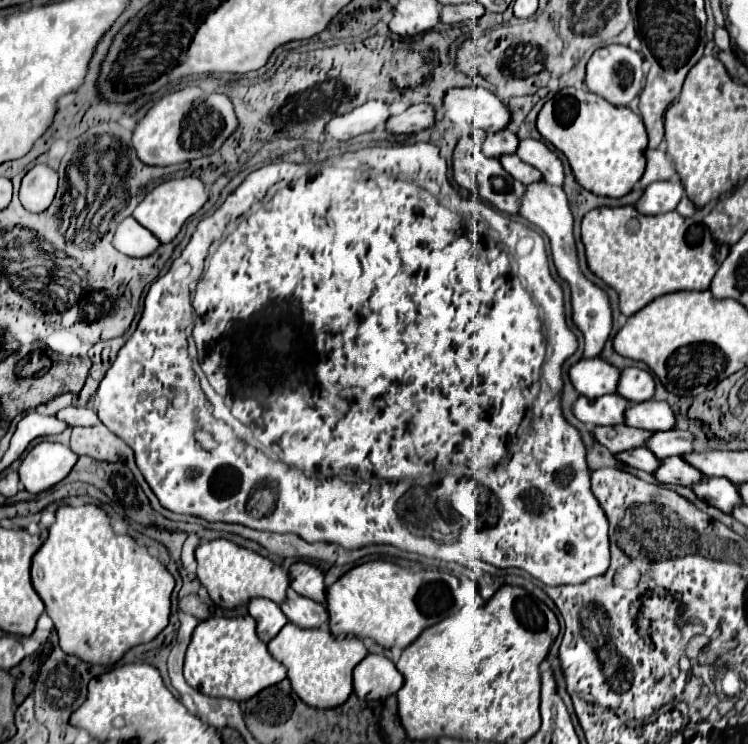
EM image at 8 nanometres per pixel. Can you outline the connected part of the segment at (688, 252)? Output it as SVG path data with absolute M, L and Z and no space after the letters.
M634 207L592 209L582 219L582 241L586 247L588 267L618 291L620 309L626 317L638 313L644 305L652 303L660 295L684 289L690 291L708 289L716 275L716 265L722 265L722 261L730 253L730 245L716 245L710 229L702 221L686 219L678 211L670 211L666 215L642 215Z

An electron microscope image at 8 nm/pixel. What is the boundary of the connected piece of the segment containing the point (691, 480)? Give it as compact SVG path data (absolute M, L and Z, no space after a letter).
M668 457L662 461L664 461L664 469L660 469L660 473L656 475L656 479L660 483L674 483L674 485L692 487L692 485L702 483L706 479L700 469L688 465L688 461L682 461L680 457Z

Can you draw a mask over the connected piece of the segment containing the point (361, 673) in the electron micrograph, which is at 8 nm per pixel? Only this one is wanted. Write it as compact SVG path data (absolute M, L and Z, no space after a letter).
M366 655L354 669L354 693L360 699L386 699L402 687L402 673L384 655Z

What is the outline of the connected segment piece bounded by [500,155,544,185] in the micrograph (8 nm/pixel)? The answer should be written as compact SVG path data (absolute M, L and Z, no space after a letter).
M518 155L514 157L500 157L500 163L504 165L504 169L518 181L522 181L524 185L530 185L530 183L538 183L542 181L542 173L538 169L532 169L532 165L524 163Z

